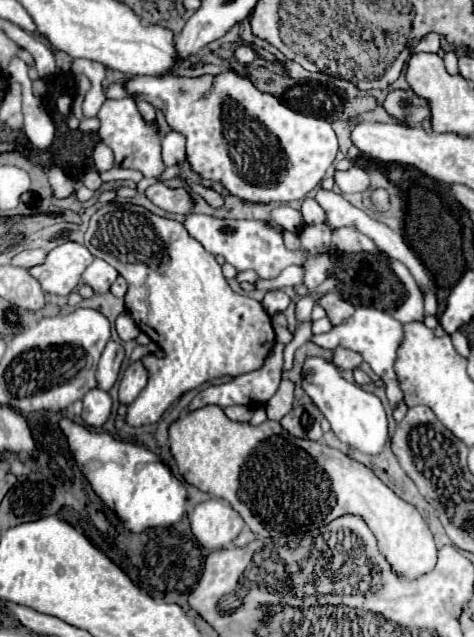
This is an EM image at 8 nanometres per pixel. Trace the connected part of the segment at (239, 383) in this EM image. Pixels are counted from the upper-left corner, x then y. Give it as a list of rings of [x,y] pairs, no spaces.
[[[277,342],[275,348],[271,350],[269,358],[265,360],[263,368],[255,370],[255,372],[249,372],[249,374],[243,374],[243,376],[237,376],[229,382],[223,382],[223,384],[215,384],[215,386],[209,386],[207,390],[201,390],[189,404],[189,410],[197,410],[197,408],[203,408],[203,406],[209,406],[209,404],[215,404],[215,406],[233,406],[233,404],[243,404],[243,406],[251,406],[251,408],[257,408],[259,404],[267,402],[279,388],[279,382],[281,382],[281,372],[283,372],[283,344]]]

